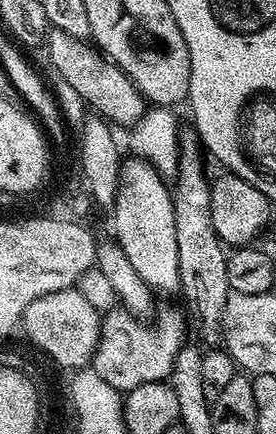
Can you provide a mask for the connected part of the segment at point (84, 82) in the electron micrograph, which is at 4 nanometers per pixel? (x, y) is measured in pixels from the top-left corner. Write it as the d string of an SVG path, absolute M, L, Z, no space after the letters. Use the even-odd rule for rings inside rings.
M50 29L45 35L43 46L44 49L49 49L49 62L61 73L62 80L83 101L90 102L101 118L113 124L118 122L119 125L129 128L143 117L147 103L135 88L133 81L114 62L94 49L88 41L73 38L61 30Z

